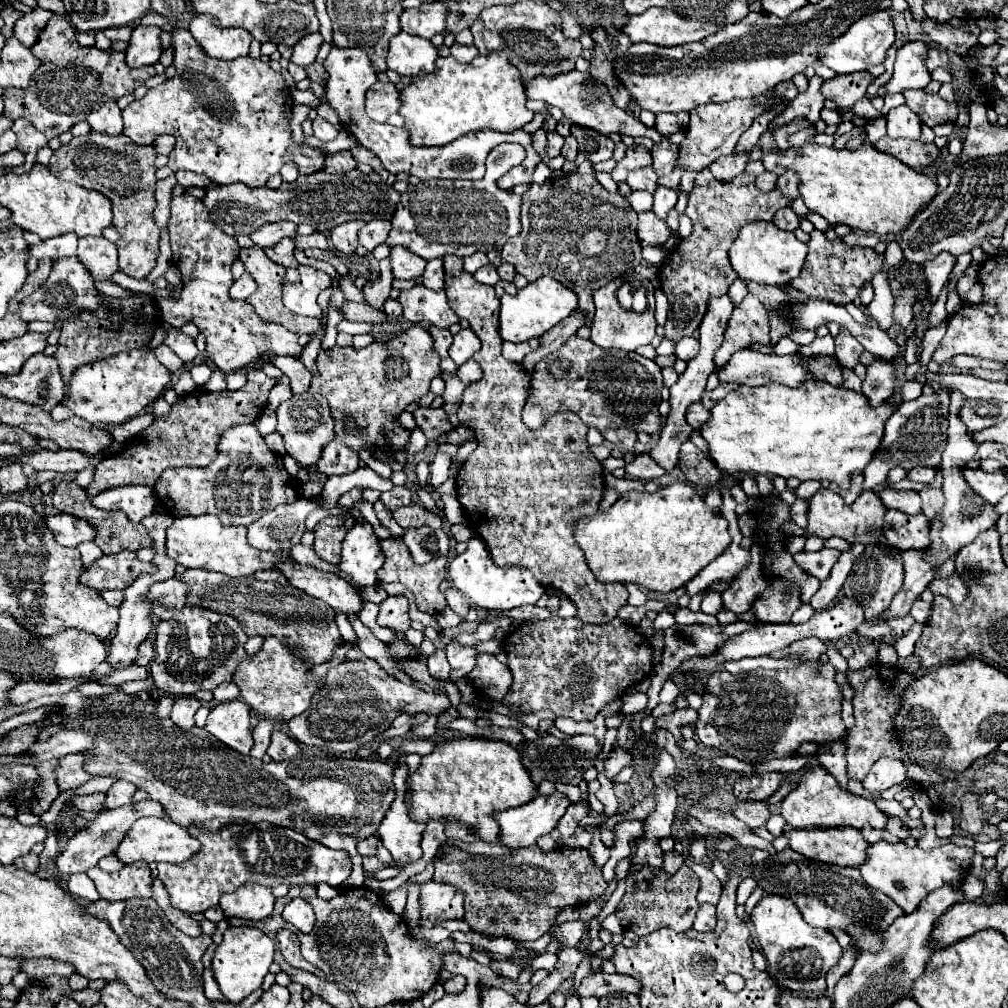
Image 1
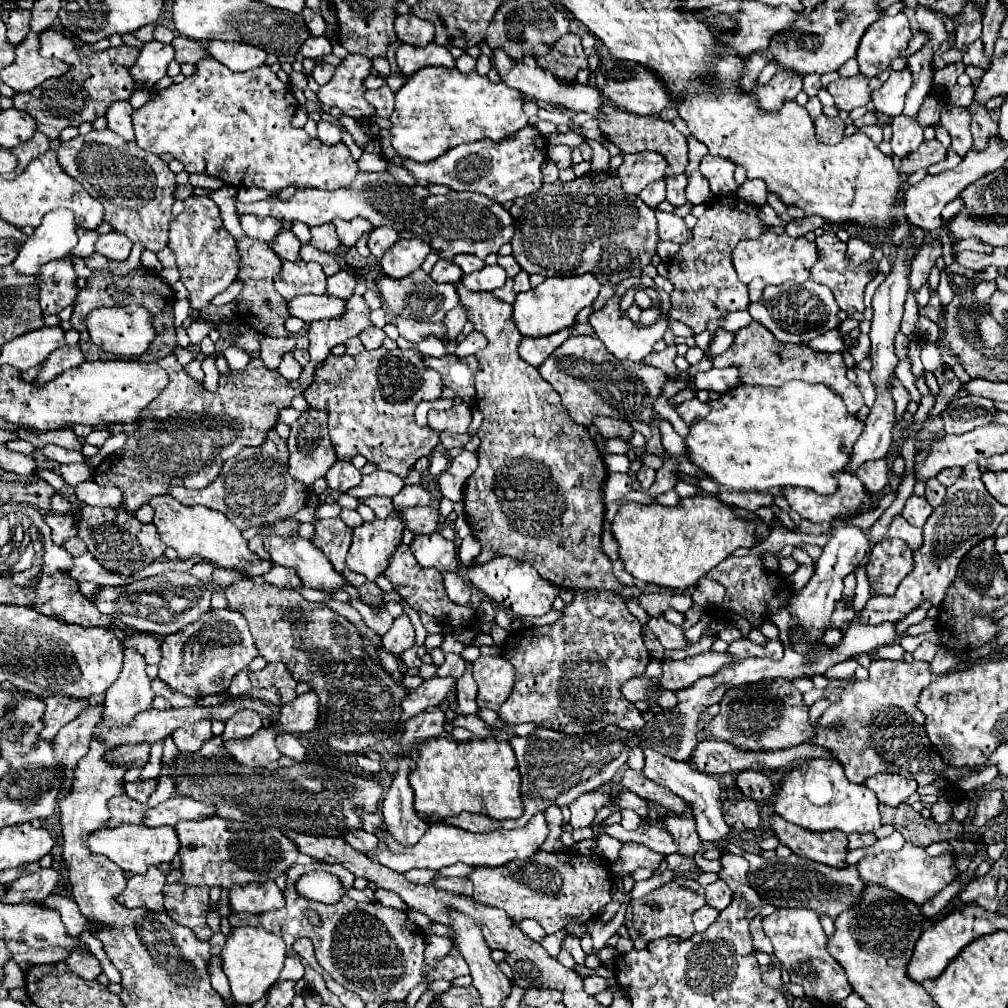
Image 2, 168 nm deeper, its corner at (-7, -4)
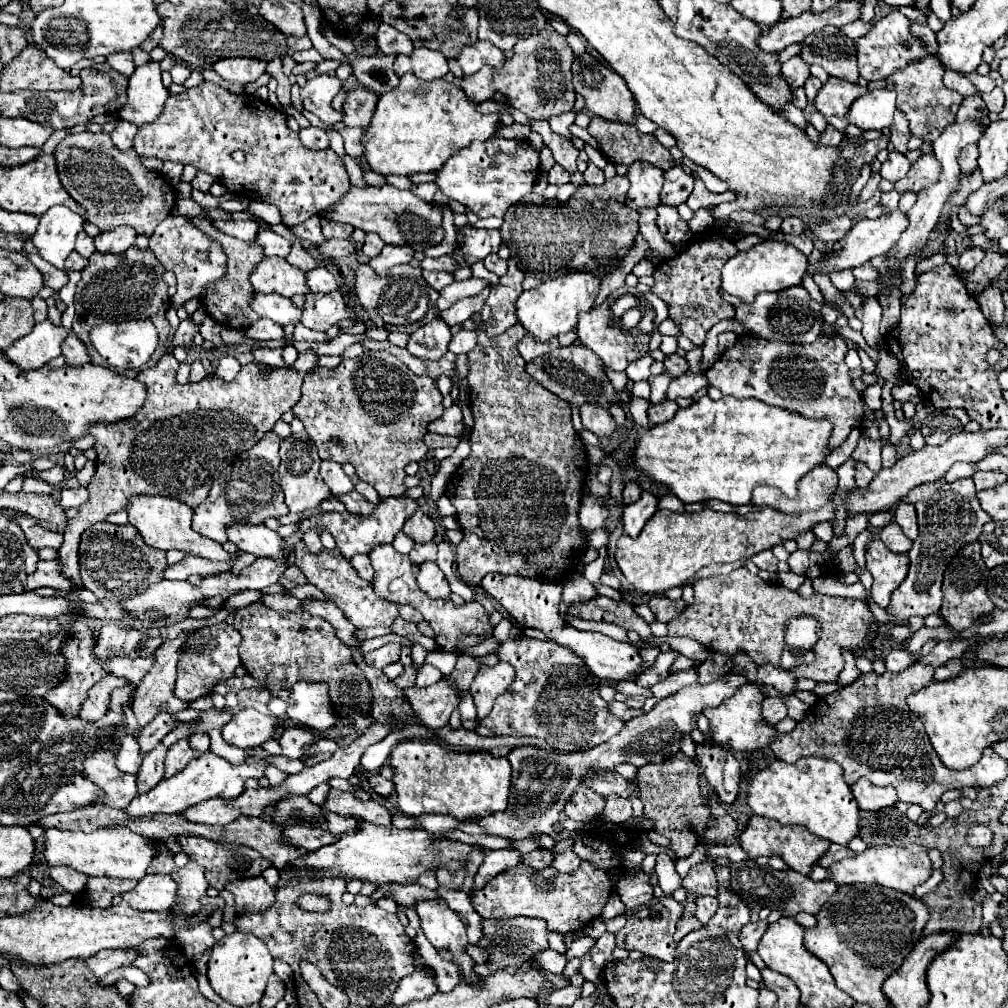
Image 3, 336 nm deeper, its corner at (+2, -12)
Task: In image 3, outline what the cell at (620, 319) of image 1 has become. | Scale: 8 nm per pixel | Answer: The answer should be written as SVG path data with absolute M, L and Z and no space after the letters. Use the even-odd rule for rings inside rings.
M607 304L593 308L591 312L581 312L577 334L585 348L593 350L605 366L617 372L623 372L629 362L645 356L649 350L645 340L633 340L631 336L625 336L619 326L613 326Z

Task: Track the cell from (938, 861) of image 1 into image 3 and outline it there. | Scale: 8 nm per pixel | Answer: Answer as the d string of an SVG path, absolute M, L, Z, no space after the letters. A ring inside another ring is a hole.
M907 844L907 846L869 846L865 852L839 860L837 864L831 864L829 868L829 880L835 884L881 884L887 888L897 888L899 892L911 892L915 886L923 884L931 876L931 860L927 856L927 848L919 844Z

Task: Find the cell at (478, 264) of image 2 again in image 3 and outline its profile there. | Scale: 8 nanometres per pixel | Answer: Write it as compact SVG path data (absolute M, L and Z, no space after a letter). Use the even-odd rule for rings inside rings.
M439 256L439 258L423 258L419 262L423 270L445 270L445 272L455 272L459 266L453 256Z

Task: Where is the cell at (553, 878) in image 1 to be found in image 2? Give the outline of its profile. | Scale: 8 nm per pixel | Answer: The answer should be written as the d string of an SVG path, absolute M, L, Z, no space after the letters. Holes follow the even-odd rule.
M536 852L530 860L512 860L498 868L476 866L468 878L474 882L478 904L502 908L514 922L532 918L546 930L546 934L556 934L572 920L584 924L612 900L610 864L596 854Z

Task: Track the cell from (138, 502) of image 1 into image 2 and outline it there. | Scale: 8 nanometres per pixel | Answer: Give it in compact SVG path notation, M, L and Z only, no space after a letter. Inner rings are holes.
M94 480L82 482L76 486L76 496L82 504L124 510L124 494L114 486L98 486Z

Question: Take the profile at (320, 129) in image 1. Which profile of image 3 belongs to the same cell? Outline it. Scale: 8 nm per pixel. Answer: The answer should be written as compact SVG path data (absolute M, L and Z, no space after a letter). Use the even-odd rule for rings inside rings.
M301 128L299 130L299 138L301 142L311 148L311 150L323 150L323 148L329 148L329 138L327 138L327 132L321 130L321 128Z

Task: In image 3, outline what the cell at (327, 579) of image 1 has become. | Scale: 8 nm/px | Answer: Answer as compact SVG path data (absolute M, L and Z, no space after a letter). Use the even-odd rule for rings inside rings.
M233 524L227 528L227 538L241 552L249 552L253 556L271 556L283 560L283 556L289 554L283 548L283 538L263 524Z

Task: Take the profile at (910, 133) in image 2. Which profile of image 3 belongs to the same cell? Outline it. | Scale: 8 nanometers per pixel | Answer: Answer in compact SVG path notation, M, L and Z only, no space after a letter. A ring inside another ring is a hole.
M891 152L889 154L889 158L883 162L883 166L881 166L881 178L885 178L885 180L889 180L889 182L897 182L897 180L901 180L903 176L907 176L907 172L909 172L909 160L903 156L903 154L897 154L897 152Z

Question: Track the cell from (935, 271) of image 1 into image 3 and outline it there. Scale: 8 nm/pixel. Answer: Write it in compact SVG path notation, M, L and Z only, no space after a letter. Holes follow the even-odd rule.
M967 248L961 256L959 256L959 266L963 272L973 272L975 266L983 260L985 252L981 248Z

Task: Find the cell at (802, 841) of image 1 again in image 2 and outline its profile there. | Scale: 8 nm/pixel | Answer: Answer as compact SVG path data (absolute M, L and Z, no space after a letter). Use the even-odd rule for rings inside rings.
M780 816L772 818L772 830L782 844L786 844L794 854L806 856L814 862L822 862L834 868L846 868L848 838L844 832L806 832Z

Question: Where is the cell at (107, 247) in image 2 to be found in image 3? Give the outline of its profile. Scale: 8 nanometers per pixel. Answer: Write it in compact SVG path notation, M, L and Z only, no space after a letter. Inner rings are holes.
M117 226L113 230L101 232L95 238L95 246L101 252L125 252L131 244L135 244L137 232L131 226Z

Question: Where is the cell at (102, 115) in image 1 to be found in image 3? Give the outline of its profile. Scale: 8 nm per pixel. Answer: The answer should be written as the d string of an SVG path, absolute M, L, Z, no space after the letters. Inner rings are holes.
M121 120L119 126L111 132L113 144L117 144L117 148L121 148L121 150L129 150L129 148L133 148L133 138L135 138L137 130L139 130L139 128L137 128L135 124L129 124L129 122Z

